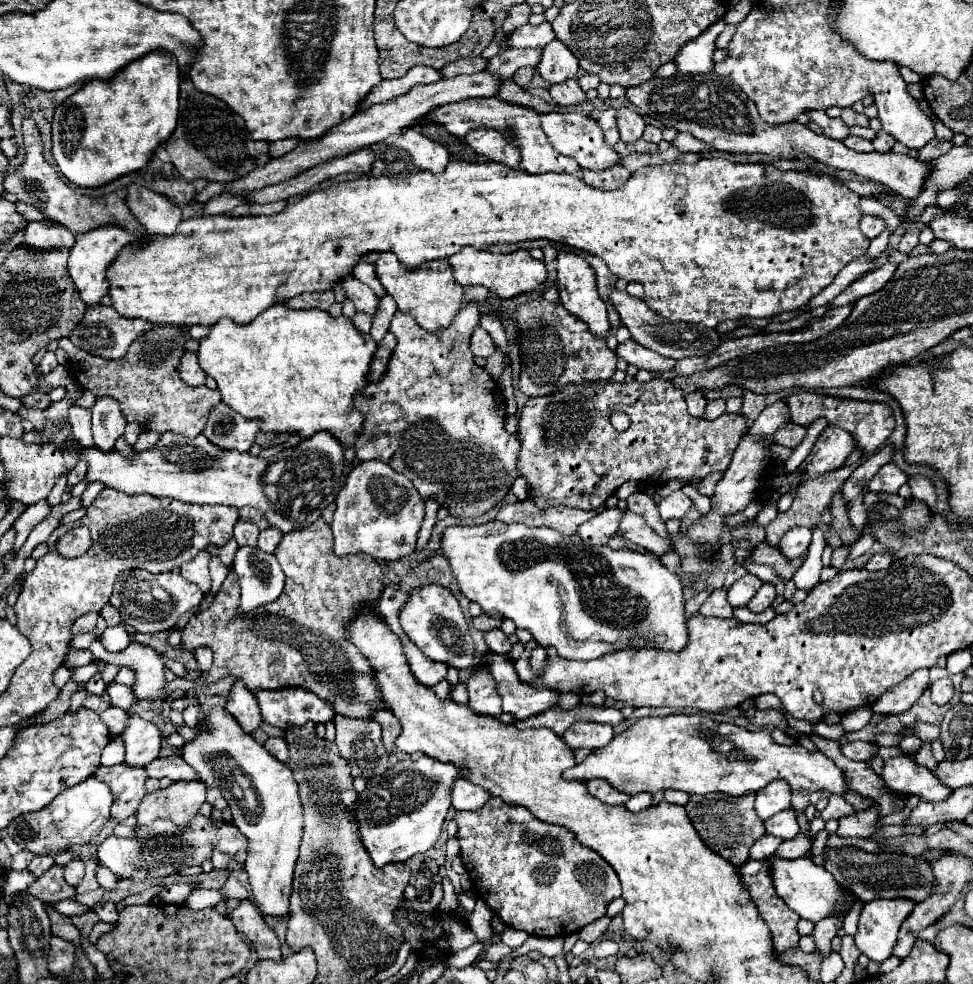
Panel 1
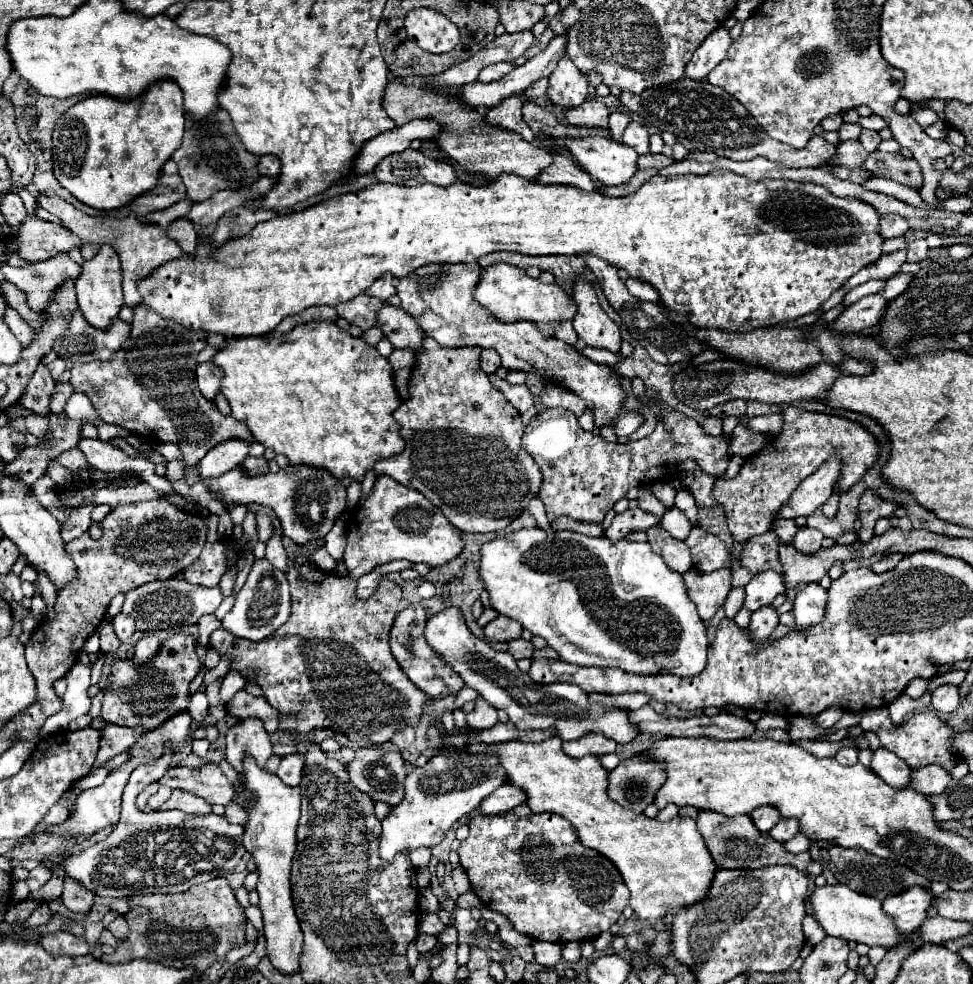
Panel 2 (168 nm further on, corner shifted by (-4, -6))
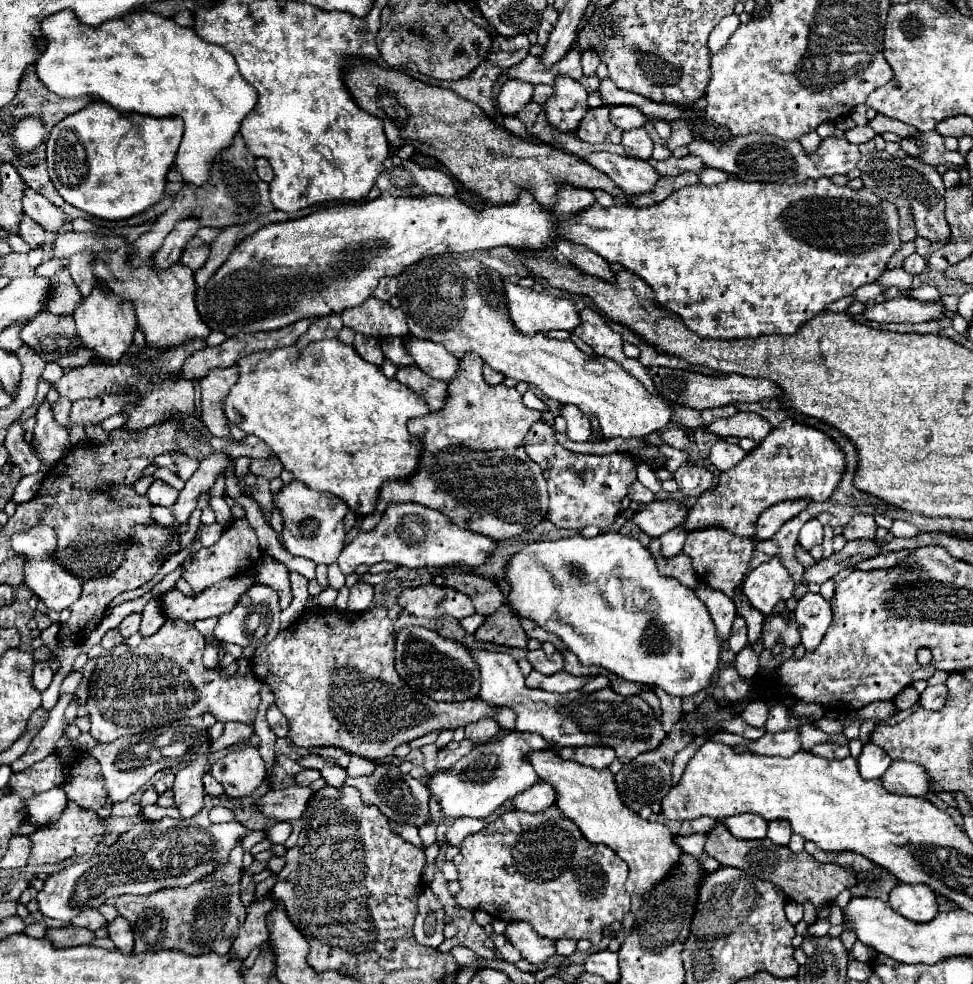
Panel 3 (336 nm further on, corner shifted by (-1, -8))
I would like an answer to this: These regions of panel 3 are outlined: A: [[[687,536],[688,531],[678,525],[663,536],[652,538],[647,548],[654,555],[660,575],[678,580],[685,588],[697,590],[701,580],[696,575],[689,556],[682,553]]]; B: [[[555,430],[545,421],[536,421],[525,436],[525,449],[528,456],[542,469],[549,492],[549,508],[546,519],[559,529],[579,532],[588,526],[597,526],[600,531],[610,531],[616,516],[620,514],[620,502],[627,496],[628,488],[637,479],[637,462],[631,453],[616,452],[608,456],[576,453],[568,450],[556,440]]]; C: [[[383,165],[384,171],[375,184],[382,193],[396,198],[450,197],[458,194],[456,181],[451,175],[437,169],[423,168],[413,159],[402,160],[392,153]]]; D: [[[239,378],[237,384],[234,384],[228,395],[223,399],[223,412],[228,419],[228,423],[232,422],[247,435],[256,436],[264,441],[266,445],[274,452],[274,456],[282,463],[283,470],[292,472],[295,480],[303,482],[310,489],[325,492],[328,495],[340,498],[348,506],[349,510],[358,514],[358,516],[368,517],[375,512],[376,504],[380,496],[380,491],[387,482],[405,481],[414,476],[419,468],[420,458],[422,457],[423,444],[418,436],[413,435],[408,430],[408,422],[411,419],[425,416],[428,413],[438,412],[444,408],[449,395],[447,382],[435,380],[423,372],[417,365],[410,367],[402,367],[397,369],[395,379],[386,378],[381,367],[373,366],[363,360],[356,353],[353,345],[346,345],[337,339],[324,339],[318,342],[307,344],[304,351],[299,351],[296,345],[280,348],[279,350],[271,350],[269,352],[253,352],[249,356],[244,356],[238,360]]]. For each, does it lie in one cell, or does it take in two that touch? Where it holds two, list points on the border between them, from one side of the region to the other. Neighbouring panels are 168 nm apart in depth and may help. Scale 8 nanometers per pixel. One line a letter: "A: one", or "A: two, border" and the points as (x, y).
A: two, border (659, 538), (659, 551), (666, 558), (681, 553)
B: one
C: one
D: two, border (395, 379), (420, 395), (431, 412)

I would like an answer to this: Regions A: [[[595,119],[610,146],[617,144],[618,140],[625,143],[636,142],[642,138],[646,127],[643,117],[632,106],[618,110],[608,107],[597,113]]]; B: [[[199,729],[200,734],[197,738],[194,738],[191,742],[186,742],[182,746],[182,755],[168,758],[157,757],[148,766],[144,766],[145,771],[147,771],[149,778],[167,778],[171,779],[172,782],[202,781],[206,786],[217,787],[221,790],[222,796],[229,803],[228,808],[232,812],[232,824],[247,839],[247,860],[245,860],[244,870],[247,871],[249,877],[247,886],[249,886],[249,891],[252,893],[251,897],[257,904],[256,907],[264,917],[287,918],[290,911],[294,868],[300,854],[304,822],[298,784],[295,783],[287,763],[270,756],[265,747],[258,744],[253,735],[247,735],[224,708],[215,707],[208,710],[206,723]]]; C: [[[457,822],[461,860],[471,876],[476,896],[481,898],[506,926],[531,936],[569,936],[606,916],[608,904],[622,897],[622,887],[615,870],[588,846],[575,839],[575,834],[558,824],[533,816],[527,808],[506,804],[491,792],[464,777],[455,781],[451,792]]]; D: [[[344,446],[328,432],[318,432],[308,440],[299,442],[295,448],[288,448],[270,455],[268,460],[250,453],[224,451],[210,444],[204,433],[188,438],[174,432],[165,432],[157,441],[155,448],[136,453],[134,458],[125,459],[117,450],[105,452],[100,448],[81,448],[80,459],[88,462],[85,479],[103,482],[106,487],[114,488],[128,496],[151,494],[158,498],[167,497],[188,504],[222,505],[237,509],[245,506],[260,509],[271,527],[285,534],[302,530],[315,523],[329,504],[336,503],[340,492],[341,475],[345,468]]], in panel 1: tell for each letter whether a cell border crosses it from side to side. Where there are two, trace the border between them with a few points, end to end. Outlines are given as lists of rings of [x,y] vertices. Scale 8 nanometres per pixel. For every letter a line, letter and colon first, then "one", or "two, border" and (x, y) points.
A: two, border (618, 110), (616, 112), (616, 121), (619, 139)
B: two, border (182, 755), (198, 773), (201, 780)
C: two, border (491, 796), (477, 810), (457, 811)
D: one

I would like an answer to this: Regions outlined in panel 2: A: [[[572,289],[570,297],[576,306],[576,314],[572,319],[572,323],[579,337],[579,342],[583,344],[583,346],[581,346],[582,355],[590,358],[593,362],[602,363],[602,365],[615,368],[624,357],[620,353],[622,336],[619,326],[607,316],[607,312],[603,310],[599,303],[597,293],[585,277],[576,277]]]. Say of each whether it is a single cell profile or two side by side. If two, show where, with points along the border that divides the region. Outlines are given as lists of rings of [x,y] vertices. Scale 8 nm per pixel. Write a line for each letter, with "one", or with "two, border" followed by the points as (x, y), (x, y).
A: two, border (583, 346), (594, 346), (619, 353)

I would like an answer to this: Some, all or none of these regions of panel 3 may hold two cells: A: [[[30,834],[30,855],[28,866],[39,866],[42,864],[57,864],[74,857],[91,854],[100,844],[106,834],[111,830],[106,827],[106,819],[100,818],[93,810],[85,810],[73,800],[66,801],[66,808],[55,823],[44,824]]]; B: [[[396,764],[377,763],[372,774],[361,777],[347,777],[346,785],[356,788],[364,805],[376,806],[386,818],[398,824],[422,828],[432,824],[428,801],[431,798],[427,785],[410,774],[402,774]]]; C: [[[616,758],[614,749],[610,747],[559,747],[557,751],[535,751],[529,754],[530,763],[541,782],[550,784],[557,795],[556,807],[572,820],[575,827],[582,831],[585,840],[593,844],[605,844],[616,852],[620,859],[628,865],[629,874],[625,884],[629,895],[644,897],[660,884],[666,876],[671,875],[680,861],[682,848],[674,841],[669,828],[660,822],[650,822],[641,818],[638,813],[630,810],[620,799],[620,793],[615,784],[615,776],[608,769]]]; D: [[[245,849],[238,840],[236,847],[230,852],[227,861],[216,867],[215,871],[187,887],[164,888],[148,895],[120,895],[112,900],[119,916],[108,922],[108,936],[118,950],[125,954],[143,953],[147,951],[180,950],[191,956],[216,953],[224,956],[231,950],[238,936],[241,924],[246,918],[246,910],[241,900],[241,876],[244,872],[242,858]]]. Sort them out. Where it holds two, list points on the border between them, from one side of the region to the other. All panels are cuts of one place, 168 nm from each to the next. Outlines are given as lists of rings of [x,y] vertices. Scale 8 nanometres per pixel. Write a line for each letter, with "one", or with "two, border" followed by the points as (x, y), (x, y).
A: one
B: one
C: two, border (557, 751), (564, 759), (582, 763), (596, 769), (607, 768)
D: two, border (119, 916), (121, 915), (126, 920), (135, 934), (133, 952)

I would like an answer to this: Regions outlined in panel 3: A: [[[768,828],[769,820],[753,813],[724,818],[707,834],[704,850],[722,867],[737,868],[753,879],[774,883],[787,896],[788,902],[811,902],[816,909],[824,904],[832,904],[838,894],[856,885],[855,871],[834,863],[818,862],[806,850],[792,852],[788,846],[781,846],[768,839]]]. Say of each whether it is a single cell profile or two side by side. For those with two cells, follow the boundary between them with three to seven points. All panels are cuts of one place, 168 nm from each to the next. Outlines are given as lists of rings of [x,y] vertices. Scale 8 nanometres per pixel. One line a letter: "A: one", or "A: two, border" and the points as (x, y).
A: two, border (721, 820), (723, 825), (739, 839), (766, 837)

